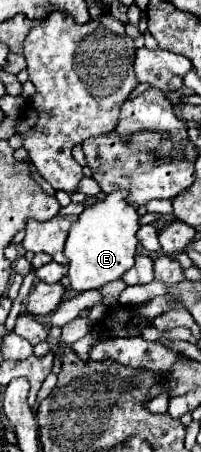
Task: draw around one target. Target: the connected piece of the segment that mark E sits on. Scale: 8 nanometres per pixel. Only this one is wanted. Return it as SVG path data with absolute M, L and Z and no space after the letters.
M116 190L108 194L104 200L86 206L84 212L78 216L78 220L72 224L72 230L66 240L64 254L70 260L68 264L68 278L72 284L72 290L86 292L96 290L110 280L118 280L132 264L136 254L136 232L140 228L138 224L138 212L134 206L126 202L128 190Z

